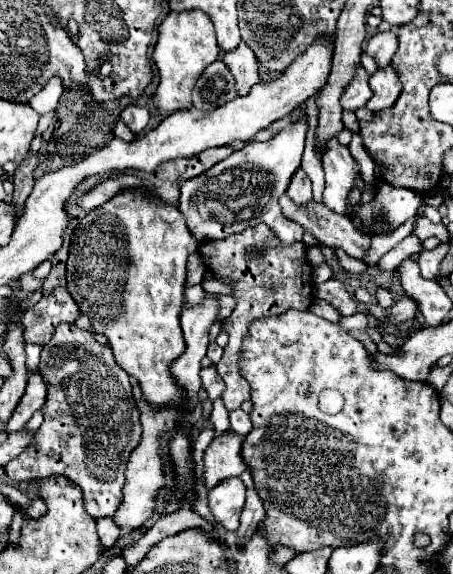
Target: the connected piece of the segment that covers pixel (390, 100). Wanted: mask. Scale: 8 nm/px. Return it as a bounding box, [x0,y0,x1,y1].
[367,65,401,113]

